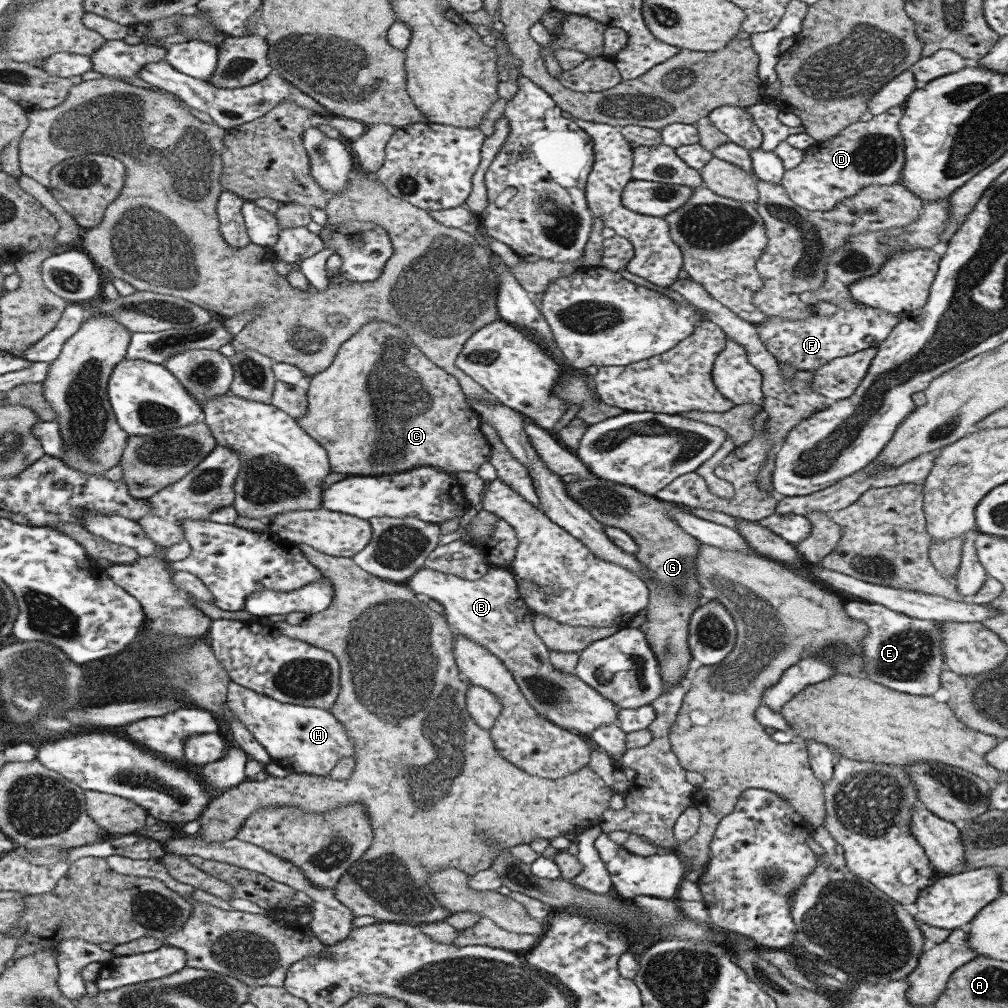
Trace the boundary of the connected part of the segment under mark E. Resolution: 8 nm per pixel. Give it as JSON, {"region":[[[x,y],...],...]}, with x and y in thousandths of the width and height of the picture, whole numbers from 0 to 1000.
{"region":[[[840,594],[837,601],[847,616],[860,619],[860,630],[854,637],[857,646],[859,673],[865,677],[912,691],[925,691],[935,681],[935,667],[938,663],[935,647],[935,622],[931,616],[905,613],[873,599]]]}

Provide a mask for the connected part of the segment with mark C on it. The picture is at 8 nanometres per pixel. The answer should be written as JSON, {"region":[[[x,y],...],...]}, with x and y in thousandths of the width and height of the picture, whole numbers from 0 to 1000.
{"region":[[[377,316],[365,318],[363,323],[359,323],[359,327],[351,331],[347,337],[343,337],[339,345],[335,346],[335,351],[328,363],[308,375],[304,385],[305,410],[294,417],[313,438],[315,438],[323,445],[328,469],[338,469],[345,472],[379,472],[397,470],[405,466],[419,464],[419,462],[429,462],[438,468],[452,470],[454,468],[473,468],[478,460],[486,456],[486,443],[476,425],[478,413],[462,402],[454,376],[435,365],[431,359],[427,359],[401,331],[399,325],[389,323],[389,320]]]}

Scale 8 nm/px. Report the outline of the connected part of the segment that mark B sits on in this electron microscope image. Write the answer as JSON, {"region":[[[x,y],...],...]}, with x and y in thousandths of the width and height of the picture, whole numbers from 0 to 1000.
{"region":[[[420,562],[415,564],[411,571],[403,575],[403,580],[414,591],[421,594],[431,594],[432,597],[435,597],[440,605],[439,609],[443,613],[445,621],[453,629],[473,637],[478,643],[485,645],[486,649],[493,651],[508,668],[522,694],[543,715],[580,732],[584,732],[588,724],[594,720],[611,718],[613,702],[604,692],[599,692],[592,685],[589,685],[589,682],[577,677],[577,674],[573,673],[569,667],[558,667],[547,658],[547,647],[531,628],[530,620],[528,619],[528,614],[532,609],[528,608],[526,603],[522,602],[520,595],[517,594],[508,566],[484,563],[484,567],[478,570],[478,573],[466,575],[449,569],[440,569],[439,567],[429,565],[425,562]]]}

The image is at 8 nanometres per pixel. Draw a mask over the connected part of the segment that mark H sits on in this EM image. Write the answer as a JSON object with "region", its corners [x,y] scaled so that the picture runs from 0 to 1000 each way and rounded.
{"region":[[[230,676],[225,683],[225,696],[233,711],[267,746],[271,755],[288,766],[319,772],[325,770],[336,752],[350,751],[352,742],[342,720],[326,704],[278,696]]]}

